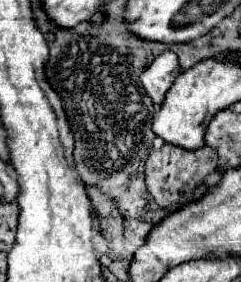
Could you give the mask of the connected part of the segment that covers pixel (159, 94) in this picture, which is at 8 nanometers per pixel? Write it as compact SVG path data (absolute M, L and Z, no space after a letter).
M163 51L141 75L141 83L145 87L145 91L149 93L149 97L153 99L153 103L163 103L165 93L169 91L169 87L173 85L173 81L179 77L181 73L181 65L179 65L179 57L173 51Z

